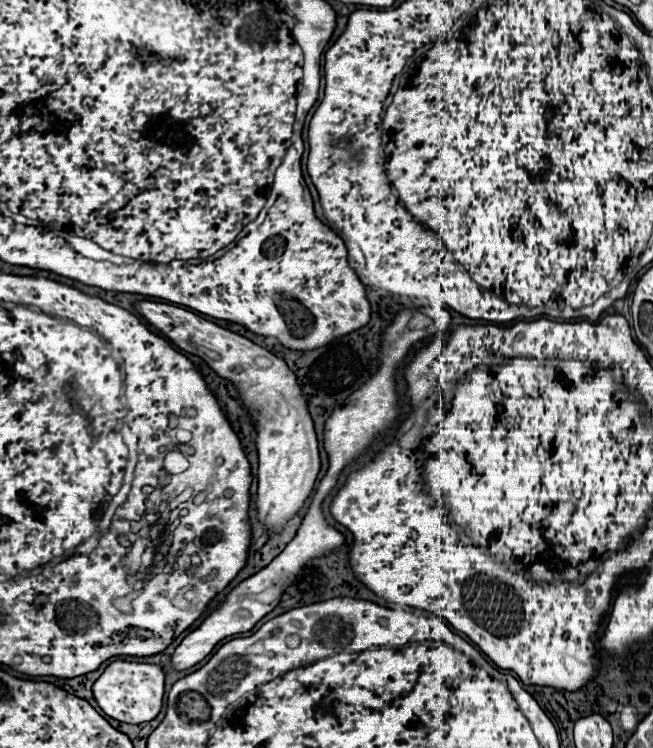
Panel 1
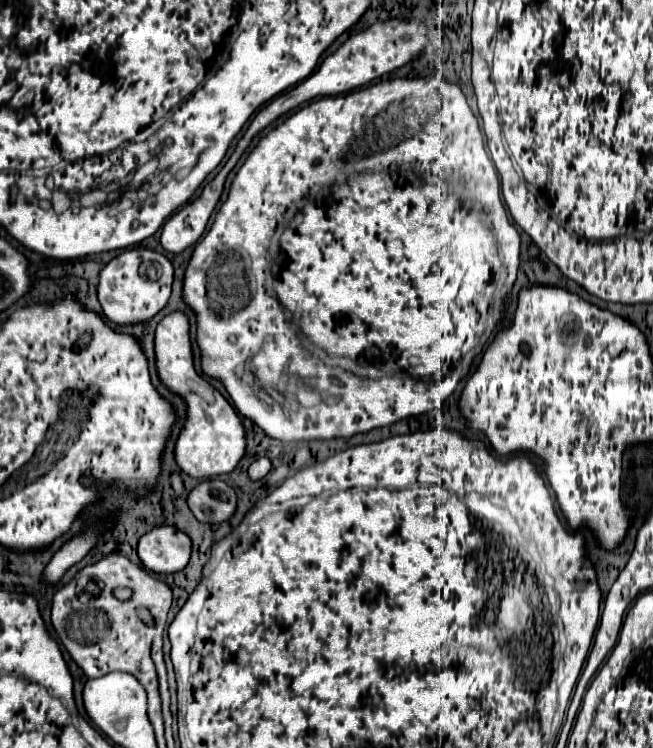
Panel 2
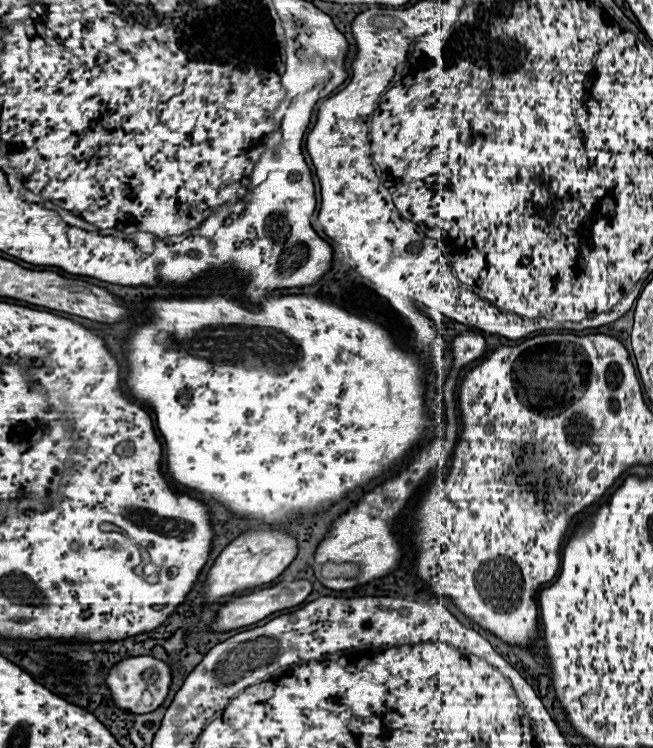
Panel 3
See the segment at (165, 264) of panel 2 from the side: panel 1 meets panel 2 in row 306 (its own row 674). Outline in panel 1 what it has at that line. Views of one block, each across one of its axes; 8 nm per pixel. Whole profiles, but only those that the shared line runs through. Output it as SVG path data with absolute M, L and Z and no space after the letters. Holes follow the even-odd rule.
M112 662L102 676L94 682L94 698L98 706L114 720L126 724L142 724L150 722L160 714L162 696L164 696L164 672L160 666L142 664L142 662Z

